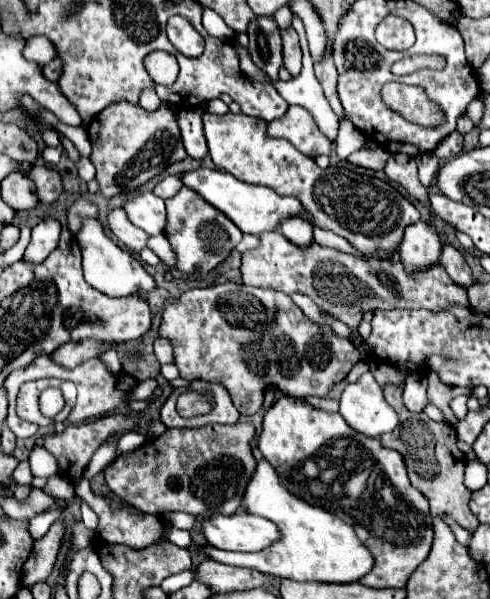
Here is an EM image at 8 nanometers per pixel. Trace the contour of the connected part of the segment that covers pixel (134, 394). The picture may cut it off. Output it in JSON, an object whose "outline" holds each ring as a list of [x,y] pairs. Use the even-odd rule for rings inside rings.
{"outline":[[[155,380],[139,382],[139,384],[131,390],[129,400],[125,400],[125,404],[127,404],[127,402],[131,402],[131,400],[145,400],[145,398],[149,398],[149,396],[151,396],[151,392],[153,392],[155,388],[157,388],[157,382],[155,382]]]}

